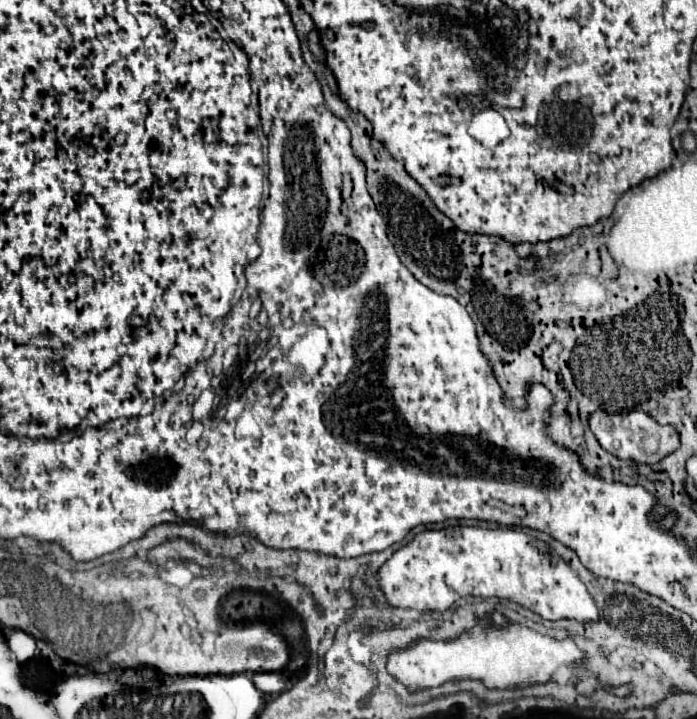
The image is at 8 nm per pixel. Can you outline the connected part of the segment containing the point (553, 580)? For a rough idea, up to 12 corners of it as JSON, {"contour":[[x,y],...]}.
{"contour":[[515,529],[423,531],[379,571],[395,607],[467,595],[597,621],[573,569]]}

